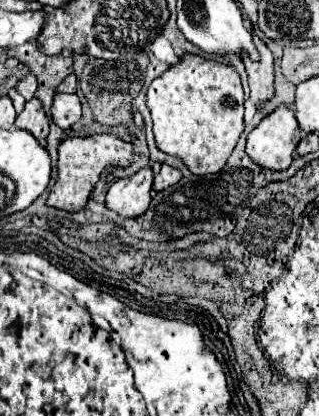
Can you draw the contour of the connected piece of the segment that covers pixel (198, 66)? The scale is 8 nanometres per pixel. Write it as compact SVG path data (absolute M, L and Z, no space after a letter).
M185 55L175 67L157 77L147 91L153 133L159 151L179 157L193 175L215 175L235 149L243 123L243 87L239 75L215 59Z

